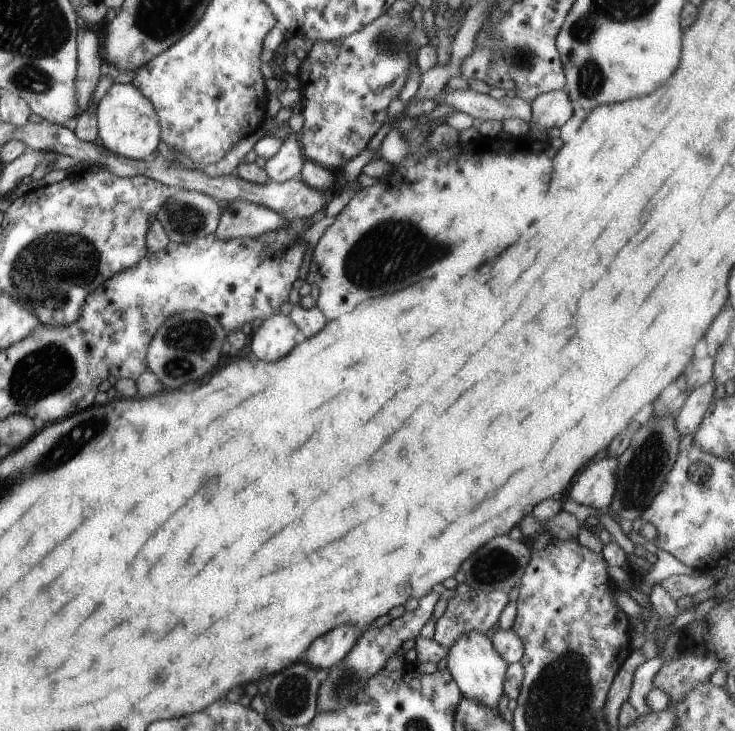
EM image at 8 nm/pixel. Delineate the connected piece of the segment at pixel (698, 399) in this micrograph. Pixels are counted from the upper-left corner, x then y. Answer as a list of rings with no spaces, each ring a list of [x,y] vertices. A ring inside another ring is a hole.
[[[712,378],[703,386],[698,386],[694,391],[688,393],[686,402],[676,412],[676,427],[680,432],[680,437],[698,431],[704,414],[706,414],[708,408],[713,404],[715,385],[716,382]]]

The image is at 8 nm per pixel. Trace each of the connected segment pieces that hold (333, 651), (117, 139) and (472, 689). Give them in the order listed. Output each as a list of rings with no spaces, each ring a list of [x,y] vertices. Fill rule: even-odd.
[[[352,626],[334,628],[332,632],[320,636],[310,646],[310,650],[306,652],[306,660],[318,670],[330,669],[336,662],[349,655],[358,636],[364,633],[360,628],[352,628]]]
[[[114,83],[98,102],[96,114],[98,136],[103,146],[112,154],[130,160],[144,160],[157,150],[161,132],[156,108],[132,83]]]
[[[482,632],[462,634],[452,644],[452,648],[448,650],[447,659],[447,668],[452,673],[463,697],[472,699],[484,705],[487,709],[495,710],[495,713],[500,714],[499,705],[502,696],[506,695],[506,692],[504,692],[504,682],[506,682],[509,664],[496,652],[487,634],[482,634]]]

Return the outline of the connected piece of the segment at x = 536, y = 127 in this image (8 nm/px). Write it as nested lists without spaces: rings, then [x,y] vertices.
[[[565,89],[538,96],[532,103],[531,139],[543,140],[543,129],[561,128],[572,117],[572,100]]]

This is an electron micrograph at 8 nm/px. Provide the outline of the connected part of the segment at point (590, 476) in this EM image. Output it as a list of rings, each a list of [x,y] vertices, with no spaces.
[[[602,458],[586,466],[570,488],[570,498],[580,505],[605,510],[616,492],[619,458]]]

